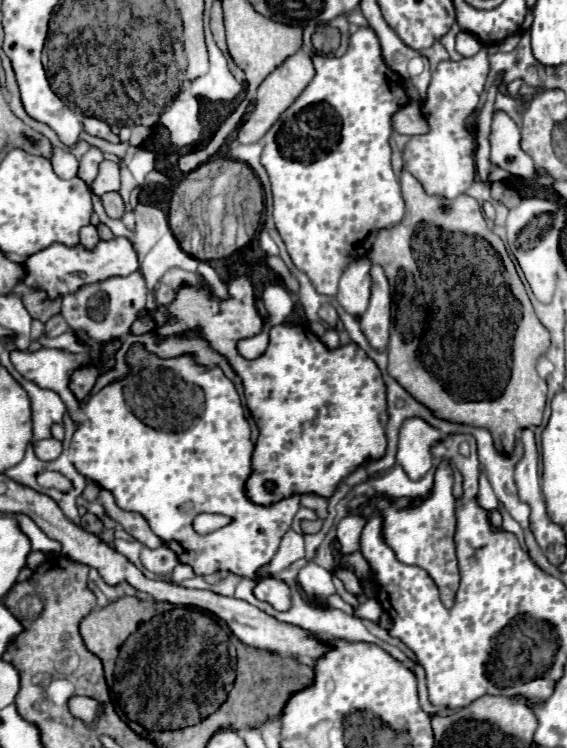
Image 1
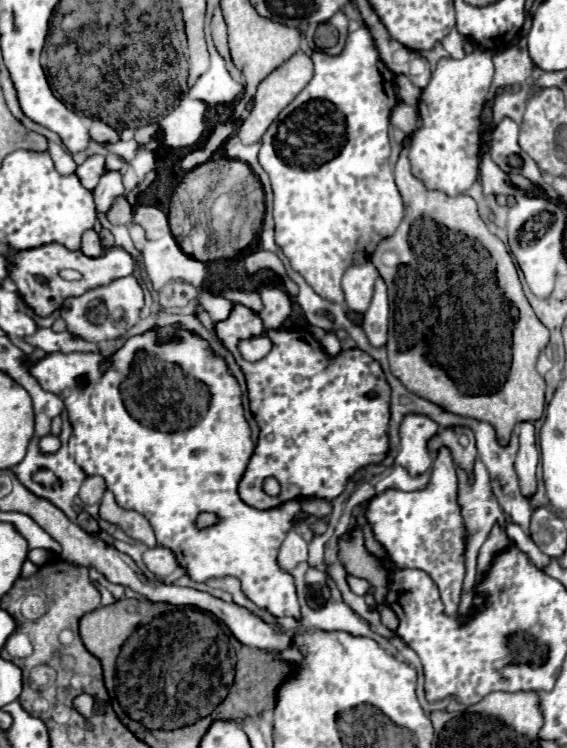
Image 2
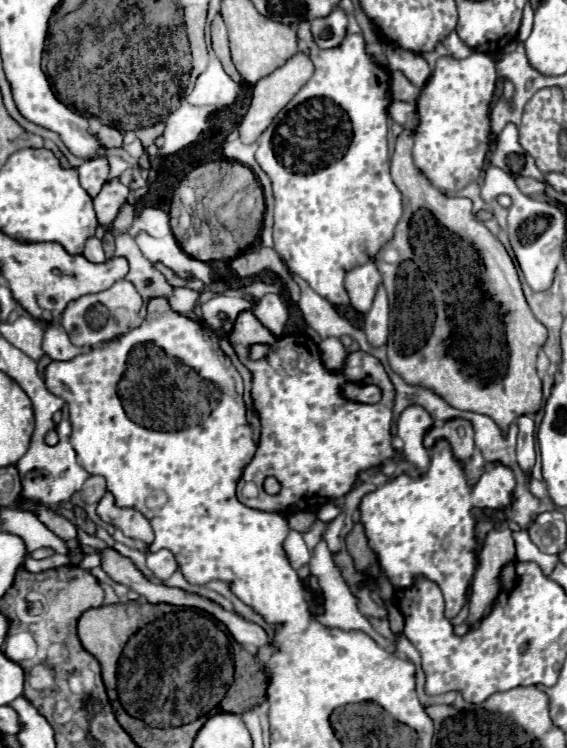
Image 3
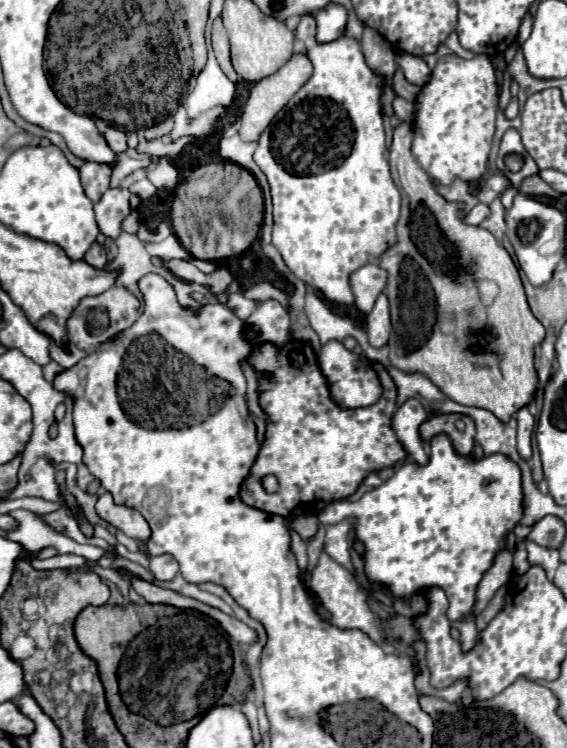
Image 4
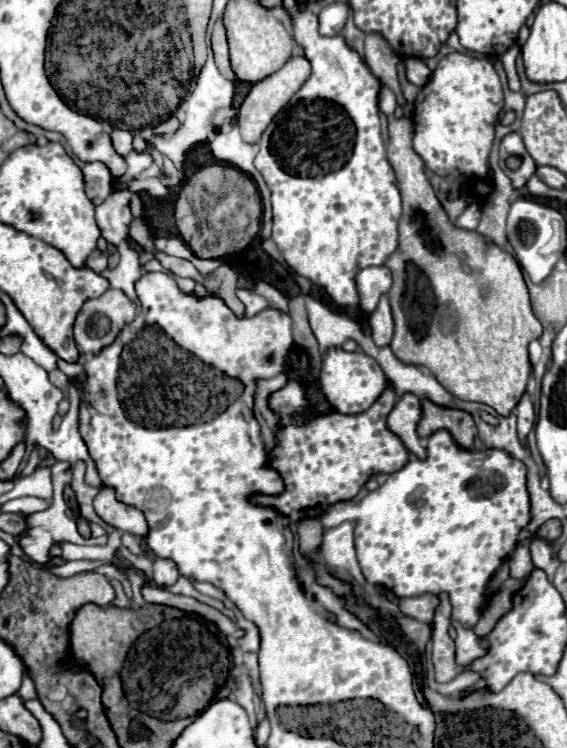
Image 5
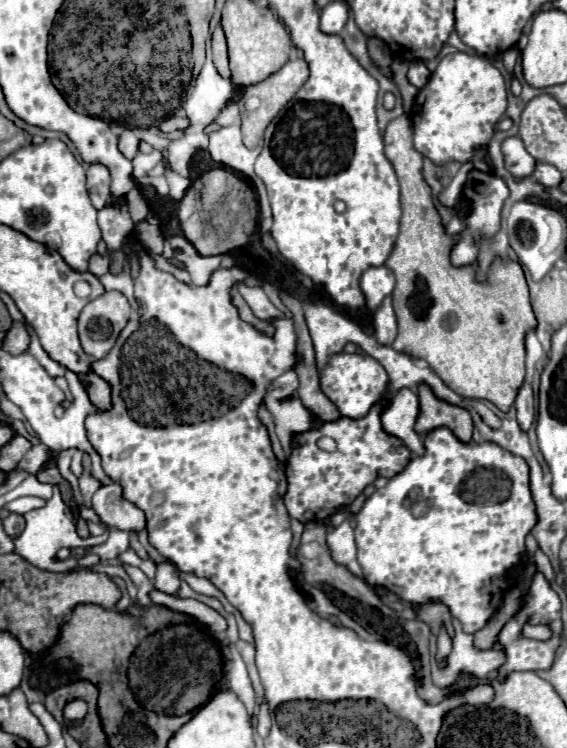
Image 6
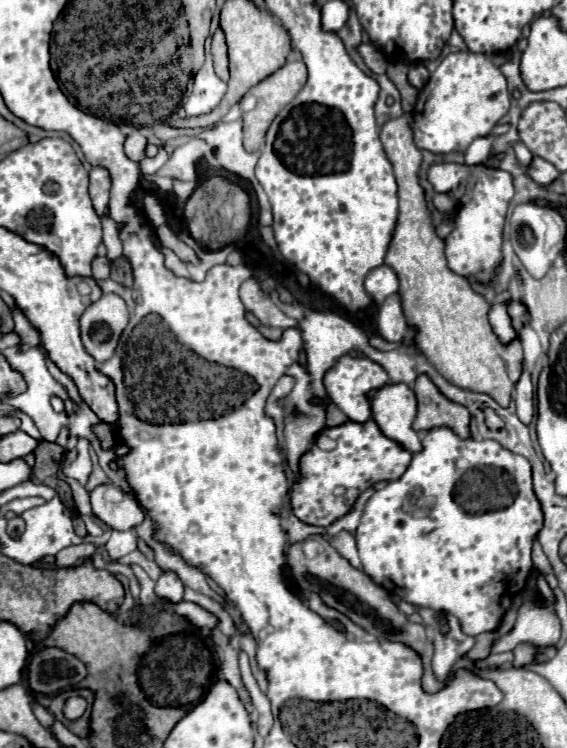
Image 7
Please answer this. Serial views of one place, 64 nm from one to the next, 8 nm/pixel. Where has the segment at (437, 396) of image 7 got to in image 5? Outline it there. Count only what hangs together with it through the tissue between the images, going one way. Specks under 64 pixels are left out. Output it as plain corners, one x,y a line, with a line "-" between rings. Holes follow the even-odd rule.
430,400
422,402
422,410
424,410
424,416
418,424
420,438
428,438
436,430
448,430
460,448
464,448
464,450
472,448
472,442
476,436
476,426
468,412
440,408
440,406
432,404

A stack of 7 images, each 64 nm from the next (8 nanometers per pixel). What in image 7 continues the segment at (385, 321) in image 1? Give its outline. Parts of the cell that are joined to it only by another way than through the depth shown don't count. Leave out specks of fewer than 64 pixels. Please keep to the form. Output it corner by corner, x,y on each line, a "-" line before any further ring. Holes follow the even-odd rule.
392,294
384,300
384,304
378,306
376,314
376,330
378,334
388,342
402,342
406,346
412,346
414,330
406,324
400,298
398,294

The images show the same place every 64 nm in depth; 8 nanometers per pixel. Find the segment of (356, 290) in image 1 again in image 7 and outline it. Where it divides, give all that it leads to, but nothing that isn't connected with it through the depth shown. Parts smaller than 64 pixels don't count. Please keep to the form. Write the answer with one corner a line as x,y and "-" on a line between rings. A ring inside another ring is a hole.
378,266
366,276
364,288
372,296
374,304
382,304
390,294
398,292
398,278
392,268

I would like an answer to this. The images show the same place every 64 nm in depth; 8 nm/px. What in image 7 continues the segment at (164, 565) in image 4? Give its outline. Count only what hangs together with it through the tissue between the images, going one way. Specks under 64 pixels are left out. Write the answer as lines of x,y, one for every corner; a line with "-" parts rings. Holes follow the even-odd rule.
162,572
162,576
156,580
156,596
168,598
172,602
180,602
184,594
184,584
174,572

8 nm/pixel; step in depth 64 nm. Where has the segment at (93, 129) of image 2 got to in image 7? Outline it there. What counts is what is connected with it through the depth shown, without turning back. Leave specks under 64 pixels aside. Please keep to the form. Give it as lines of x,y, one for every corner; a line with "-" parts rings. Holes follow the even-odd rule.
130,132
126,136
126,142
124,142
124,152
130,160
138,162
140,158
144,158
144,148
146,148
146,138
138,132

